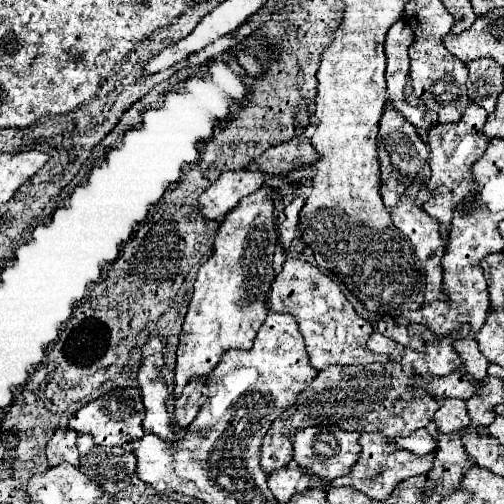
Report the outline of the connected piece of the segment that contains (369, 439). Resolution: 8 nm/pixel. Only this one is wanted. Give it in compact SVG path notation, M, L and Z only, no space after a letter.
M378 432L360 436L360 446L362 446L362 452L358 456L356 466L352 466L352 470L346 476L332 480L332 486L356 488L374 500L386 500L402 480L428 472L432 468L432 462L434 462L434 454L416 456L408 450L398 448L392 438L386 438L384 434L378 434Z

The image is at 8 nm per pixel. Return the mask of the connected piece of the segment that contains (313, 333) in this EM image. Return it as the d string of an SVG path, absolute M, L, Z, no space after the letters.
M286 260L282 272L274 278L272 290L268 296L274 312L292 314L300 326L300 332L306 342L306 350L310 354L310 364L316 370L324 370L328 366L348 366L348 364L386 364L388 356L378 356L368 350L366 342L374 332L374 326L358 316L352 304L346 300L342 290L334 280L330 280L324 272L304 260Z

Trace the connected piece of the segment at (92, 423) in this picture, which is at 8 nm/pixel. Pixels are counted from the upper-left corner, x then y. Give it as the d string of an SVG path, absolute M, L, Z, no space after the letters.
M118 388L118 390L112 390L104 396L100 396L94 402L82 406L70 418L68 426L72 430L76 430L78 434L92 434L92 438L100 446L122 446L126 442L132 442L132 440L138 440L138 438L144 436L142 418L144 418L144 404L142 404L140 390L136 390L136 388Z

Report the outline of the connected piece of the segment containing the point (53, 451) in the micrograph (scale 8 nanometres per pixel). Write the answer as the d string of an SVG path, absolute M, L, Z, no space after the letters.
M58 428L54 432L50 442L46 444L46 456L48 456L50 466L62 464L62 462L78 464L76 438L78 438L78 434L74 434L70 428Z

